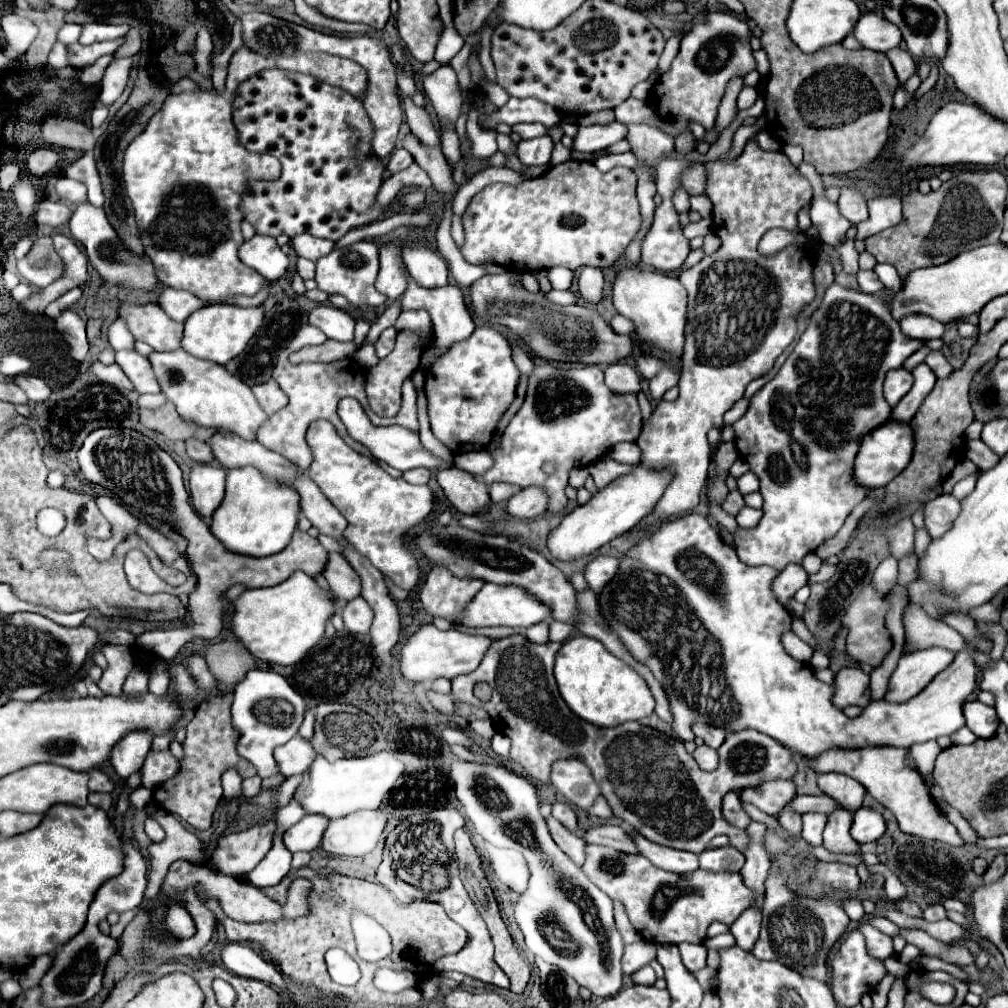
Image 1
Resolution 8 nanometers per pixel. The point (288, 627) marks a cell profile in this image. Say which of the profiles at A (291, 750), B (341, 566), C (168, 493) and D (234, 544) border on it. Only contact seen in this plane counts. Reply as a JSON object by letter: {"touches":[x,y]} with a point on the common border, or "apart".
{"A":"apart","B":{"touches":[335,600]},"C":{"touches":[283,581]},"D":"apart"}

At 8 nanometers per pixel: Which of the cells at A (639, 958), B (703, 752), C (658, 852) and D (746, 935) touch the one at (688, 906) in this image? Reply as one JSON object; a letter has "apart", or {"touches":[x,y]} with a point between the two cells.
{"A":{"touches":[649,941]},"B":"apart","C":{"touches":[665,869]},"D":{"touches":[738,916]}}

